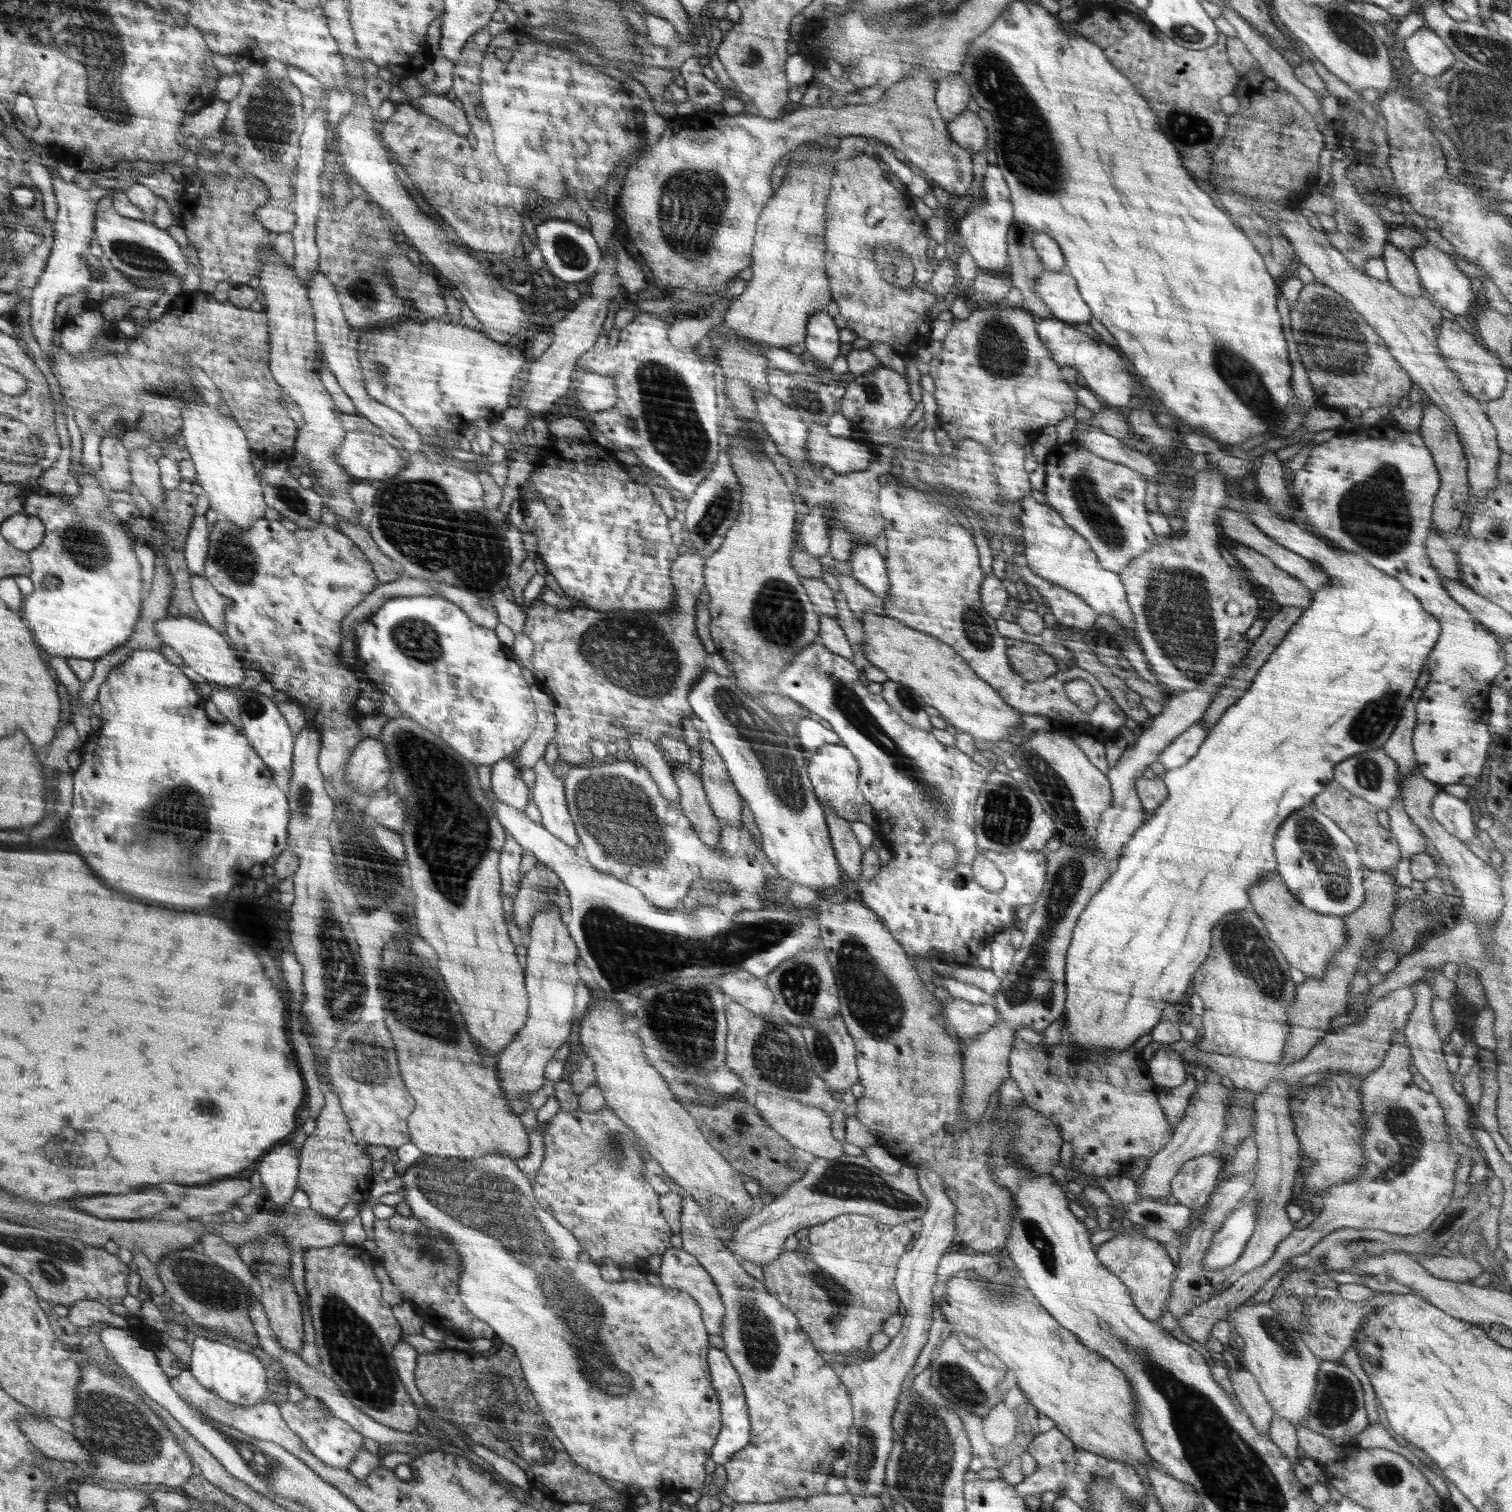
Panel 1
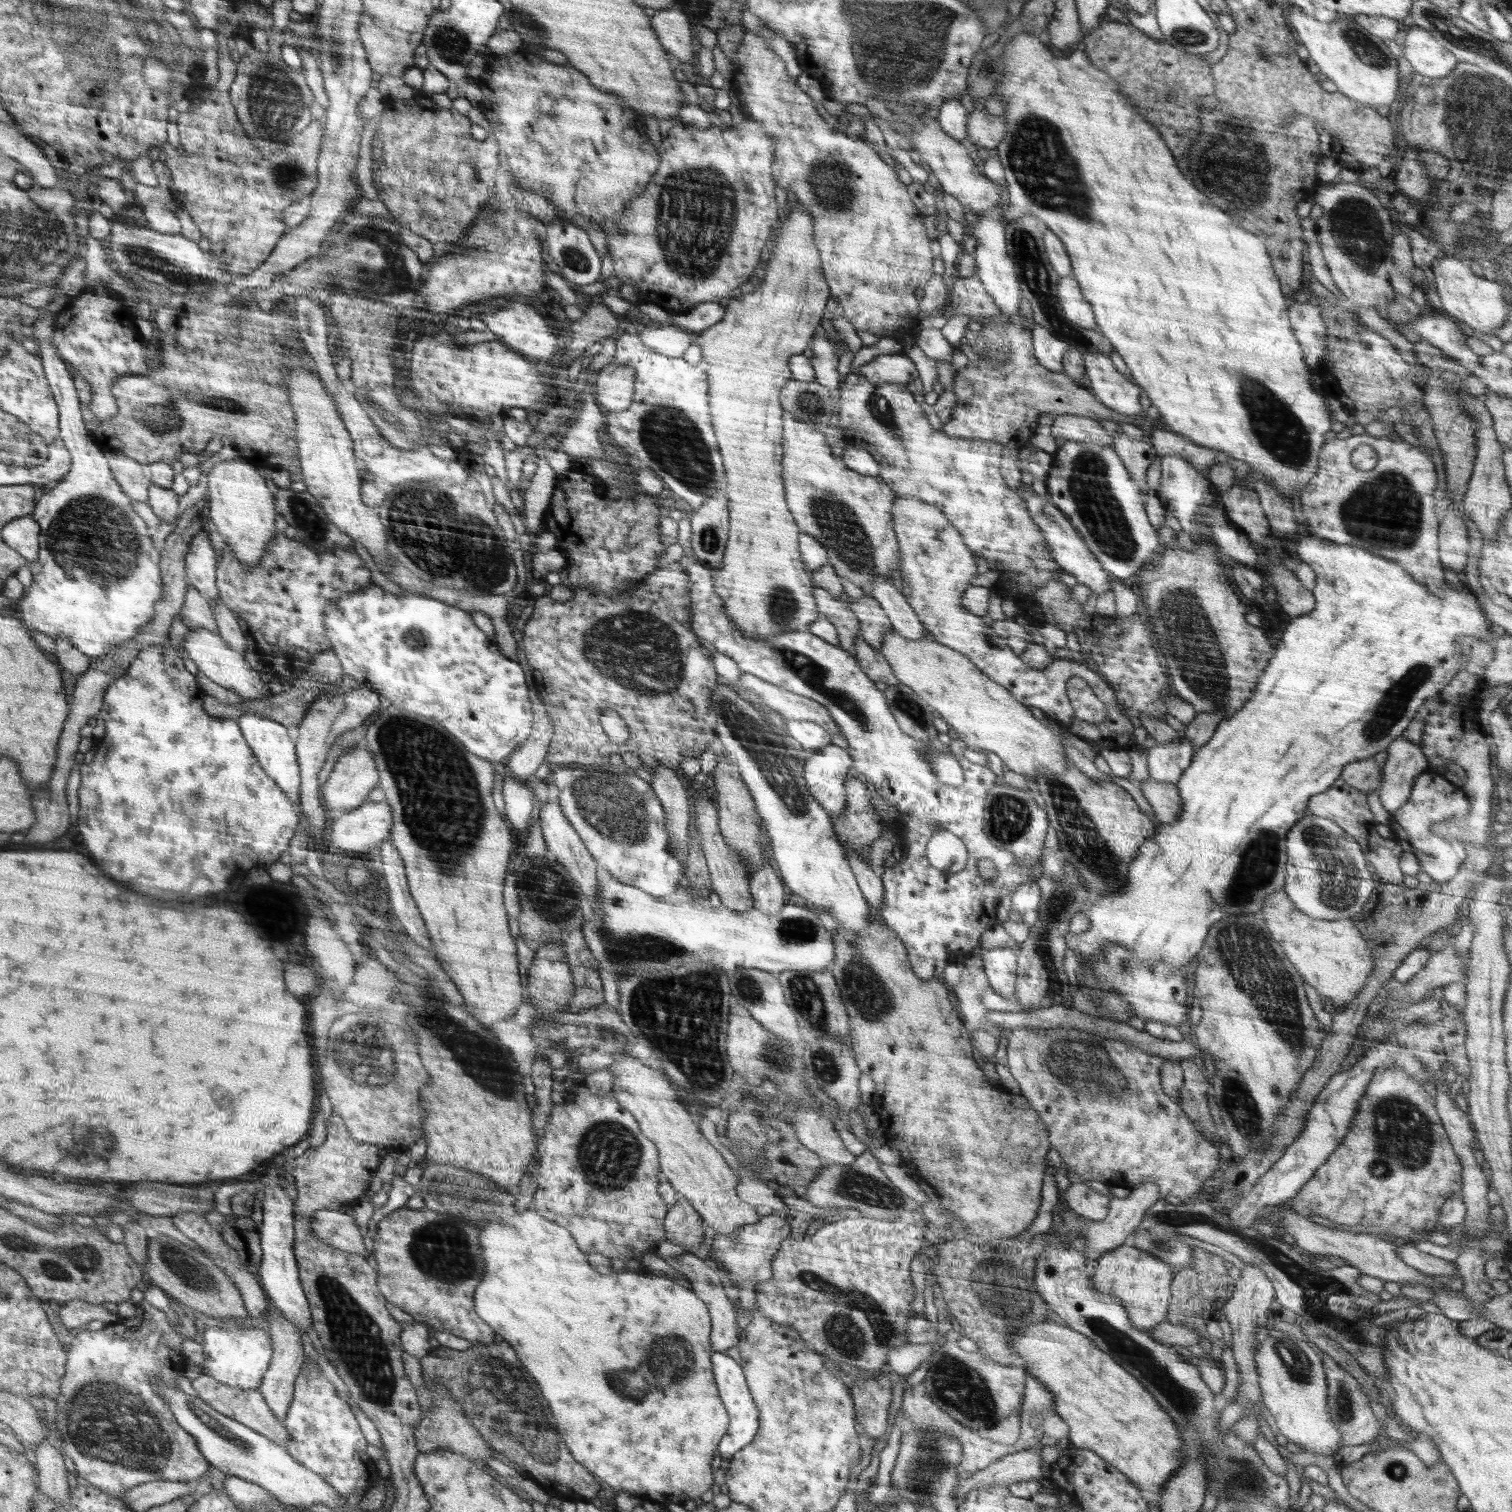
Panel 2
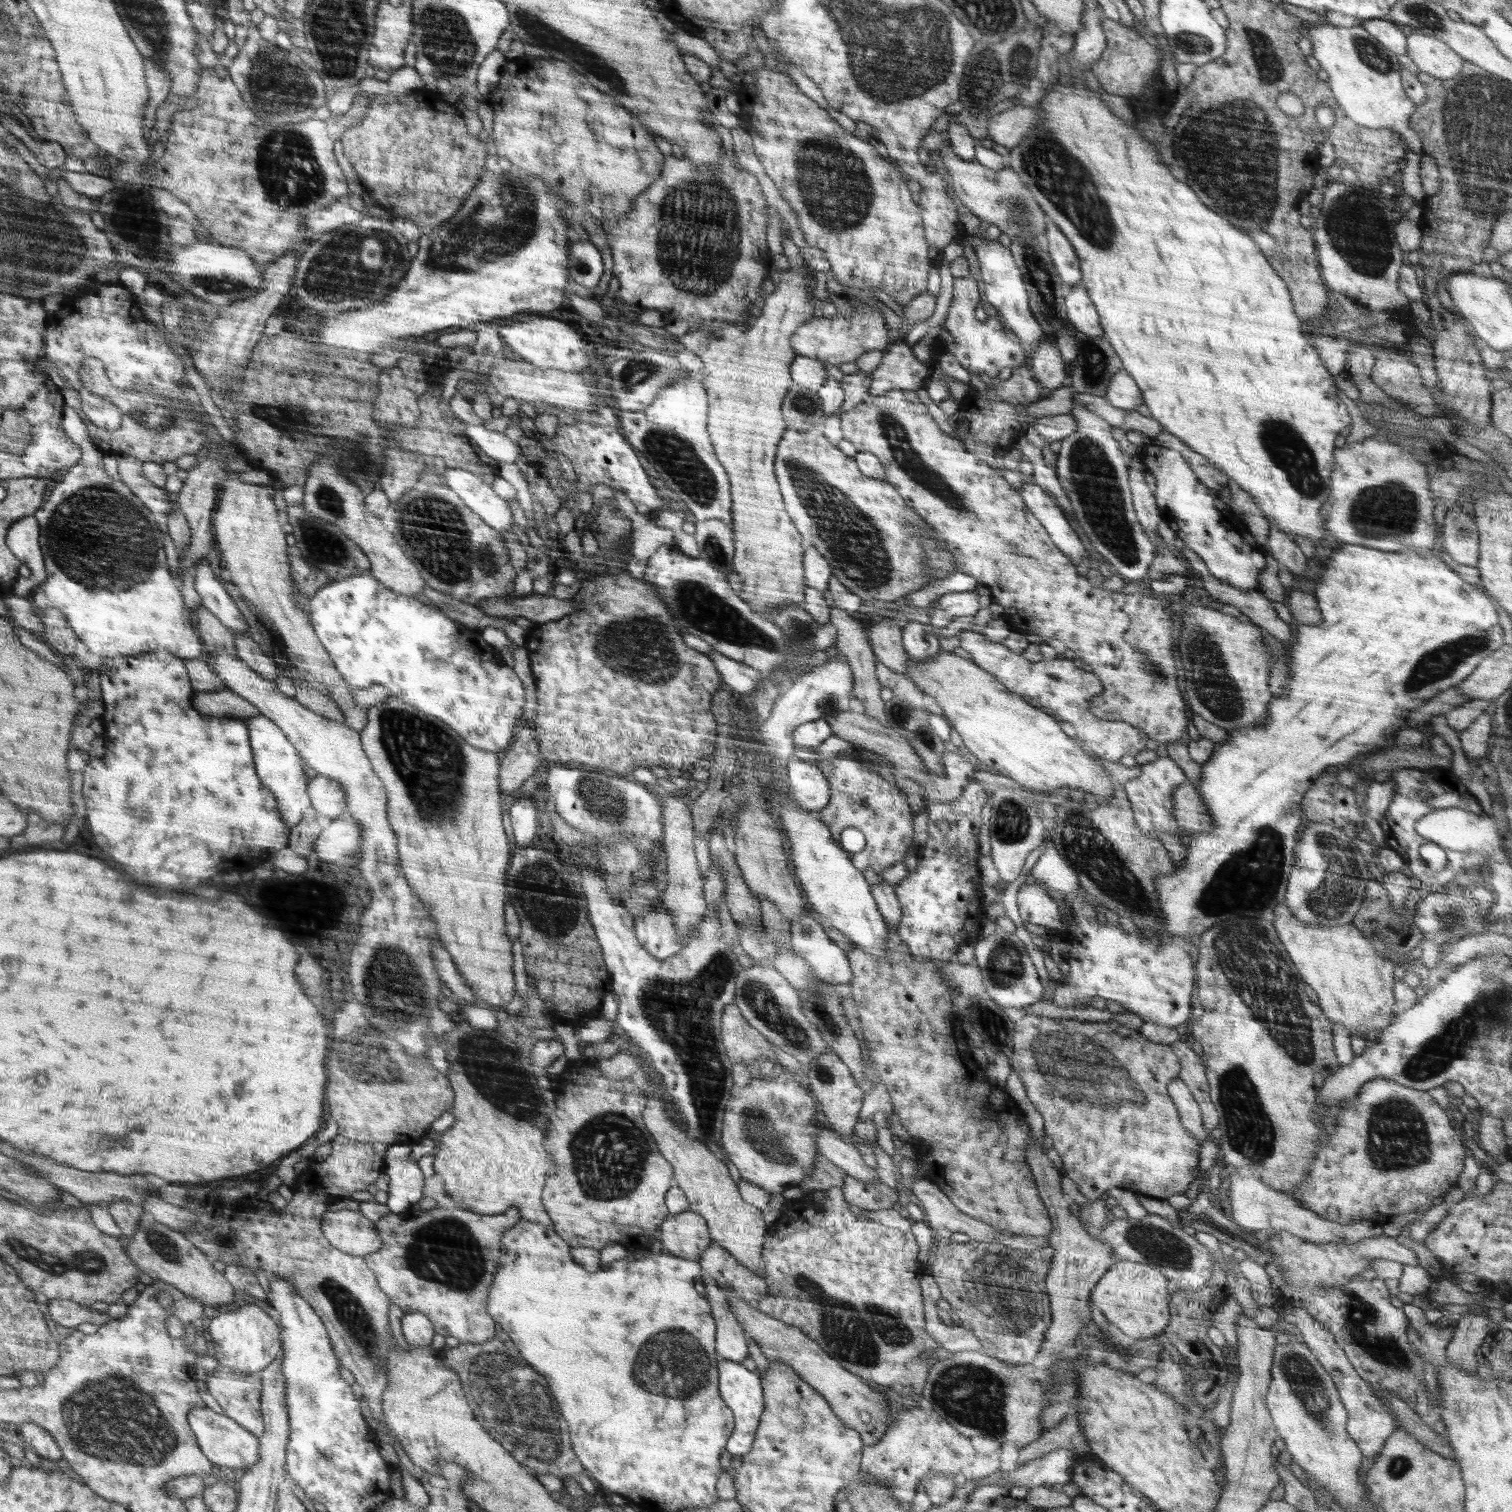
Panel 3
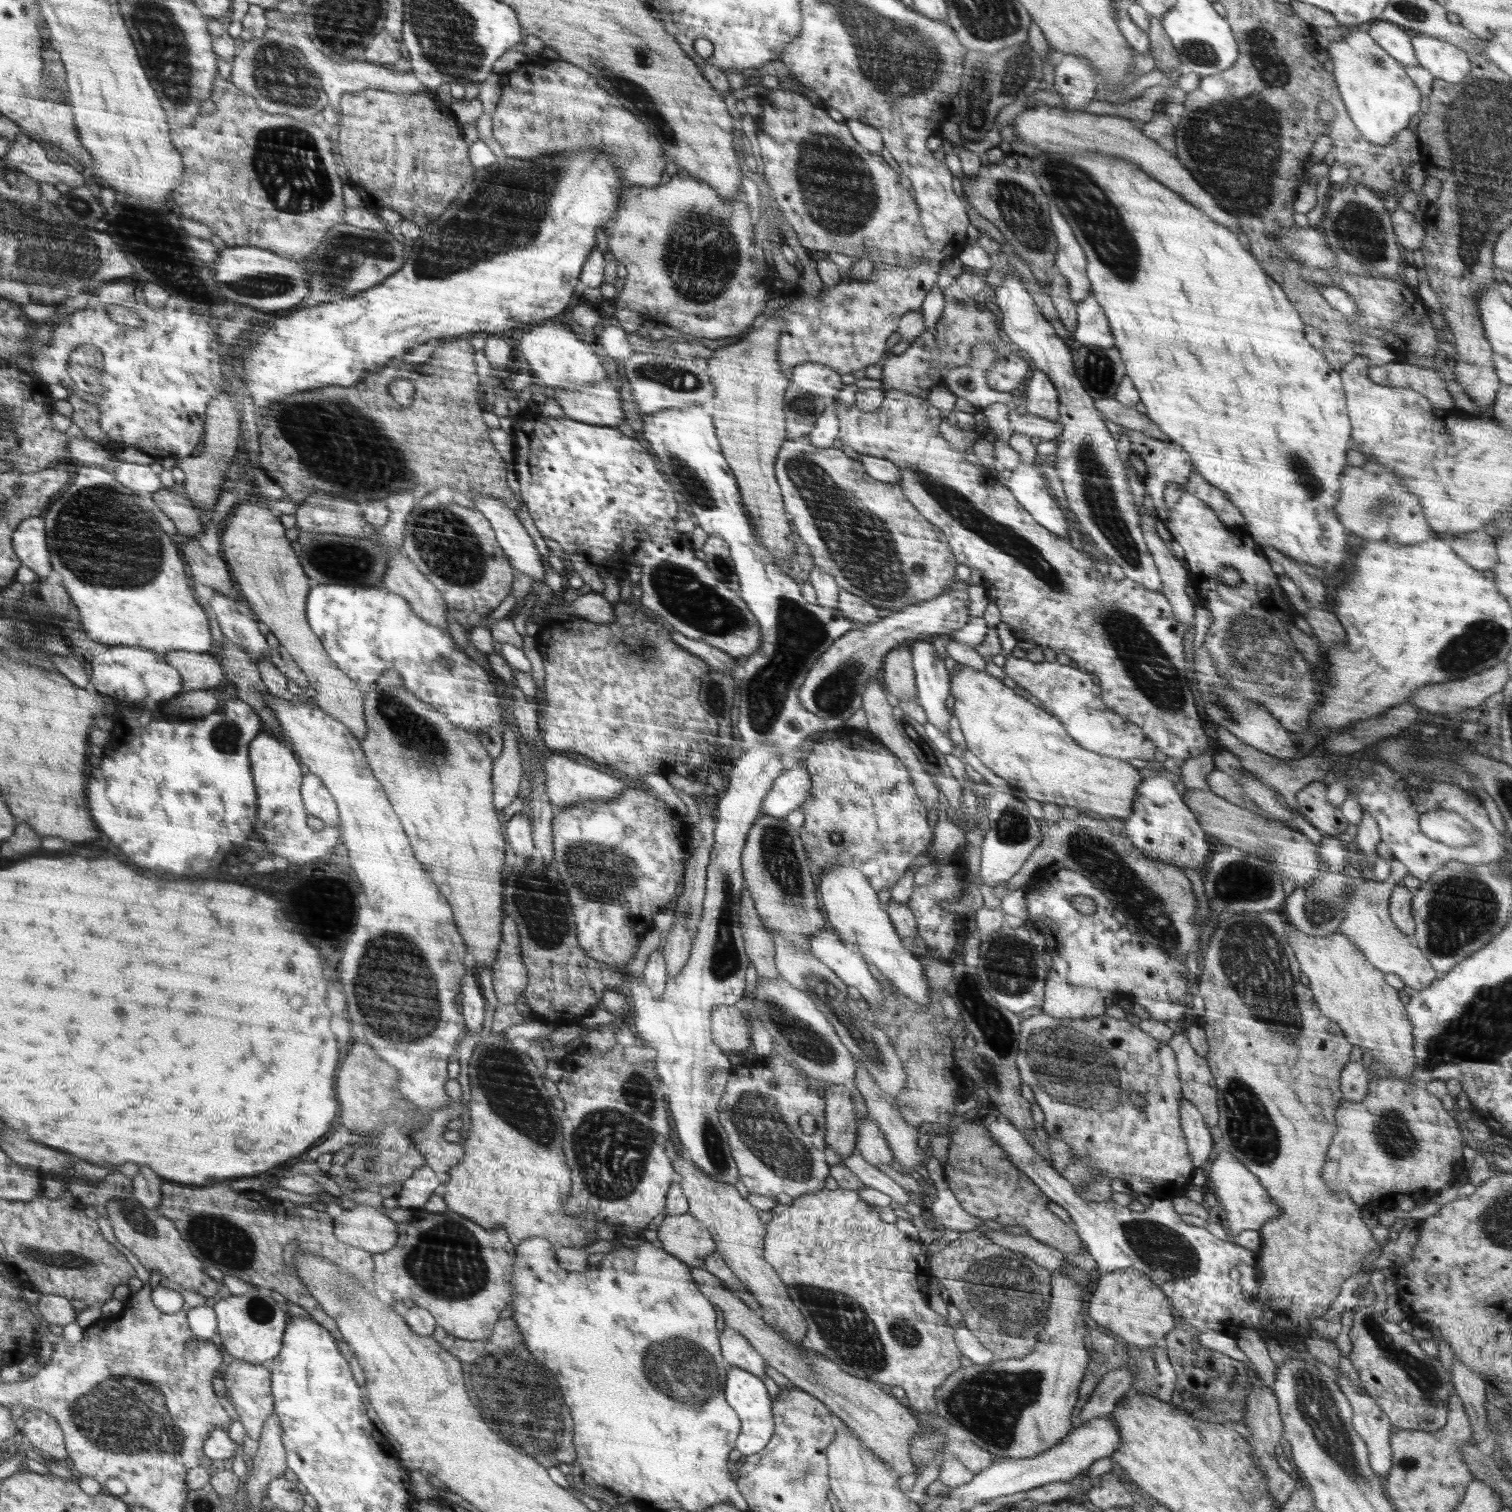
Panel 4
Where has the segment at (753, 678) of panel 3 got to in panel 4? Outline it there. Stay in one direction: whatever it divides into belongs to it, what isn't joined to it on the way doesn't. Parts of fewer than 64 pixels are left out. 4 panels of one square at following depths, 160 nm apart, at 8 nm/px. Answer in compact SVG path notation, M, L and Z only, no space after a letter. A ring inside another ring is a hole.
M670 630L670 634L676 644L681 645L681 647L685 648L688 652L694 653L696 656L701 657L706 664L709 664L712 670L731 670L731 668L735 666L733 656L726 654L726 652L720 650L719 648L714 648L714 646L706 644L703 640L688 638L678 630Z

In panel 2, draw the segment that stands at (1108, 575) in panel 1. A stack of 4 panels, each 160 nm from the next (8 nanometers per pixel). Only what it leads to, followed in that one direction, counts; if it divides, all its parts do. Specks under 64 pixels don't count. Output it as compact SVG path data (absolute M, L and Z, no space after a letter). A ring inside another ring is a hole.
M1037 494L1036 496L1028 495L1025 498L1025 503L1027 504L1030 518L1041 530L1045 544L1051 551L1049 555L1058 565L1059 570L1066 572L1066 574L1072 574L1078 581L1078 584L1085 584L1090 588L1091 592L1098 596L1102 596L1108 590L1112 590L1109 572L1102 568L1094 553L1088 550L1086 543L1075 529L1075 526L1070 522L1070 519L1059 508L1056 508L1047 497L1042 498Z

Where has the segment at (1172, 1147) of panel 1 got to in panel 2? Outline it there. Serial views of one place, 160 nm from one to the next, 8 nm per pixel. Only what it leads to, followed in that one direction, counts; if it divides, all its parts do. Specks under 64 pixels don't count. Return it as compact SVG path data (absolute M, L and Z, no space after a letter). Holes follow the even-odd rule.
M1146 1179L1144 1183L1131 1189L1130 1194L1126 1198L1113 1197L1109 1202L1109 1211L1107 1217L1099 1221L1091 1221L1090 1219L1081 1218L1073 1210L1070 1211L1066 1207L1066 1211L1062 1211L1062 1218L1058 1219L1057 1231L1060 1233L1080 1232L1081 1237L1086 1239L1086 1250L1082 1253L1087 1260L1086 1265L1093 1269L1097 1260L1107 1252L1117 1249L1120 1245L1124 1245L1124 1240L1130 1234L1141 1226L1141 1220L1145 1215L1146 1209L1156 1204L1160 1199L1159 1188L1154 1179Z

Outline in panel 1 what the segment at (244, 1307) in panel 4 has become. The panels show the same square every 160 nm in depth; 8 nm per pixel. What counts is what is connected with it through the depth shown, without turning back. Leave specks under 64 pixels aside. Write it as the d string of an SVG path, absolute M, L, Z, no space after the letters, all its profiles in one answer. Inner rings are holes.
M200 1336L194 1340L190 1367L187 1371L192 1373L198 1382L205 1385L205 1388L213 1390L224 1400L240 1406L262 1403L262 1398L266 1394L266 1386L268 1386L266 1370L254 1354L248 1354L248 1351L242 1352L242 1350L224 1346L222 1342L214 1342L214 1340L200 1338Z

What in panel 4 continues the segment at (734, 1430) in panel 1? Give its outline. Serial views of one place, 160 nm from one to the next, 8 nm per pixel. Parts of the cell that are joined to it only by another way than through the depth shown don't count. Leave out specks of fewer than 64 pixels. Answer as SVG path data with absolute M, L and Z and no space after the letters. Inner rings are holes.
M735 1367L734 1372L730 1372L730 1384L726 1384L725 1387L725 1400L730 1400L729 1405L738 1416L741 1416L741 1434L737 1438L735 1449L744 1456L756 1455L765 1449L776 1431L772 1409L773 1401L763 1380L742 1368Z

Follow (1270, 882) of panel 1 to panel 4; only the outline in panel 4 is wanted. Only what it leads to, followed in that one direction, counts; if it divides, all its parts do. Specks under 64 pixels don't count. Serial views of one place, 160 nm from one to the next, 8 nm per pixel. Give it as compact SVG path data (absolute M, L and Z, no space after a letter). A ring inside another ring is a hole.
M1288 922L1286 929L1290 948L1295 953L1301 974L1304 974L1310 981L1309 989L1313 992L1319 1011L1324 1016L1331 1018L1342 1029L1350 1044L1359 1046L1363 1054L1368 1052L1368 1056L1372 1056L1374 1061L1378 1061L1383 1067L1390 1069L1394 1078L1411 1082L1409 1078L1412 1076L1416 1064L1413 1051L1413 1026L1407 1019L1405 1004L1400 1001L1398 990L1385 981L1385 974L1370 964L1360 949L1340 932L1323 937L1310 936Z

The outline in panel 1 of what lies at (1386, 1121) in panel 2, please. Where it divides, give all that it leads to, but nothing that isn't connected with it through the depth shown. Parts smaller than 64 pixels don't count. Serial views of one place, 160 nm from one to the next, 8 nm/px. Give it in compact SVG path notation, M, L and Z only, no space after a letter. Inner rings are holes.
M1396 1031L1382 1064L1368 1075L1364 1075L1361 1084L1360 1104L1362 1104L1363 1119L1367 1126L1365 1136L1363 1136L1363 1146L1366 1144L1365 1155L1367 1156L1365 1164L1363 1164L1363 1172L1355 1180L1343 1182L1343 1184L1336 1186L1333 1184L1327 1190L1323 1190L1320 1198L1312 1201L1316 1218L1304 1230L1294 1230L1284 1238L1267 1263L1254 1268L1253 1271L1239 1275L1238 1280L1228 1284L1227 1289L1218 1293L1211 1300L1203 1302L1201 1306L1194 1308L1185 1317L1180 1317L1178 1325L1186 1336L1198 1343L1206 1344L1216 1322L1225 1319L1230 1310L1254 1297L1254 1294L1271 1280L1273 1274L1283 1268L1287 1260L1306 1254L1313 1245L1335 1230L1356 1228L1360 1230L1383 1230L1390 1234L1402 1236L1418 1234L1429 1228L1434 1219L1448 1206L1456 1183L1455 1172L1458 1168L1459 1154L1456 1154L1448 1144L1445 1114L1438 1100L1431 1092L1426 1092L1413 1083L1410 1062L1411 1052L1406 1035L1402 1031Z

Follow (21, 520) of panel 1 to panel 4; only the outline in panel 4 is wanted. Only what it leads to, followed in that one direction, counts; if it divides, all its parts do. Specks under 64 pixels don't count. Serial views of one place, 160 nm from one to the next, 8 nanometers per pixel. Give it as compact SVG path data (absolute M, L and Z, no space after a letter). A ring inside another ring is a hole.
M33 516L22 521L14 535L14 544L22 564L33 570L38 578L45 579L52 574L45 520Z

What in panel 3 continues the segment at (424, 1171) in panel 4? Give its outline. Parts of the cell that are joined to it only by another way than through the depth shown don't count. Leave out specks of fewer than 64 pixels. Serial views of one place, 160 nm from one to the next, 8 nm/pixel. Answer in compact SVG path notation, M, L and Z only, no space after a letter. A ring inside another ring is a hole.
M393 1144L386 1150L384 1173L388 1174L386 1206L390 1213L404 1213L415 1209L424 1194L424 1174L417 1163L409 1159L411 1144Z

